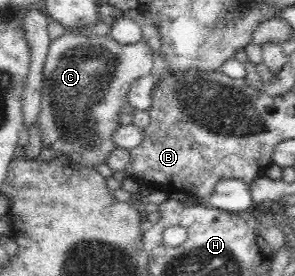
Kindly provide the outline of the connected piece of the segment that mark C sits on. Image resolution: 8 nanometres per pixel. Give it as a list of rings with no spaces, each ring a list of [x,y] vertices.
[[[65,33],[50,41],[43,69],[44,83],[38,118],[43,144],[47,148],[53,148],[57,157],[68,162],[78,162],[91,167],[93,164],[105,163],[109,152],[116,148],[111,141],[111,134],[119,126],[117,115],[121,113],[121,106],[127,104],[131,82],[151,74],[153,53],[143,37],[133,44],[121,44],[109,37],[109,34],[85,36]]]

